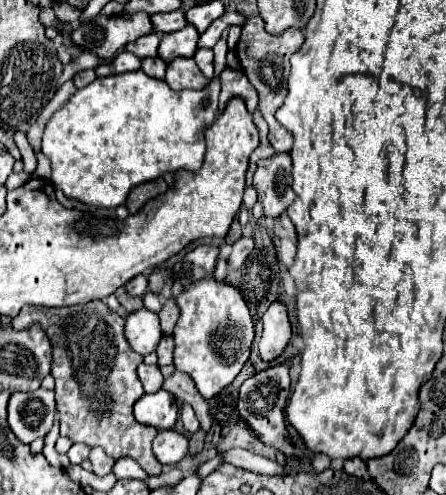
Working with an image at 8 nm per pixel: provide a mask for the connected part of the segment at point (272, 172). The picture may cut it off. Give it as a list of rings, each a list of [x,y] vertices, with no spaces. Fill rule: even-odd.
[[[288,152],[274,154],[258,162],[258,168],[254,172],[254,188],[268,218],[276,218],[278,214],[286,212],[286,208],[294,200],[294,192],[290,186],[290,166],[292,160]]]

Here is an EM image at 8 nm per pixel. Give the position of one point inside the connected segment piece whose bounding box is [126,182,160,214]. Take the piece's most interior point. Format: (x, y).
(138, 195)

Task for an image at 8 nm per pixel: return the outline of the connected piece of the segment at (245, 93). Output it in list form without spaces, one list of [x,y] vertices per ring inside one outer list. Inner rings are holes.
[[[224,68],[222,74],[220,74],[220,80],[222,80],[222,90],[220,90],[220,106],[218,106],[218,112],[222,112],[228,104],[230,98],[242,98],[246,102],[246,108],[248,112],[254,112],[256,106],[258,106],[258,94],[254,90],[254,86],[248,82],[246,74],[242,70],[230,70],[230,68]]]

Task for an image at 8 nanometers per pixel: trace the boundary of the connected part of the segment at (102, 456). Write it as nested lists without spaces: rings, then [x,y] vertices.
[[[102,448],[90,450],[90,462],[92,462],[92,472],[96,476],[106,476],[108,472],[112,472],[112,466],[114,466],[114,460],[110,456],[106,456],[106,452]]]

